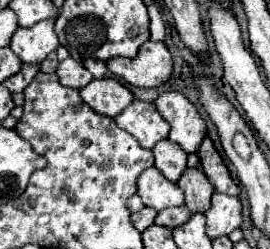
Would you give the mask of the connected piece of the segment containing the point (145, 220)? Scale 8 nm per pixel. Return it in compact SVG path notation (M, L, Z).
M144 206L140 212L134 212L130 218L132 218L132 224L134 224L140 232L144 232L144 230L154 222L156 214L158 214L158 212L154 212L154 208L146 208L146 206Z

